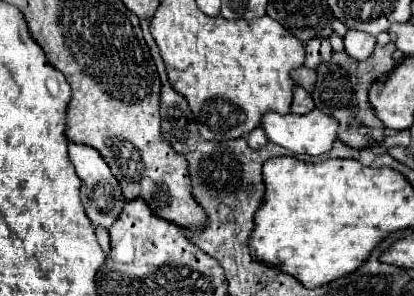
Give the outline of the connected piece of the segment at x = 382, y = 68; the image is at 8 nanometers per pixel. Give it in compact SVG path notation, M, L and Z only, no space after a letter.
M388 42L386 46L376 46L366 60L352 60L346 52L334 52L328 62L322 62L316 68L318 80L312 92L314 106L338 122L338 138L352 148L358 148L358 150L370 148L384 140L386 128L382 126L382 122L378 122L374 112L370 112L366 94L368 94L368 86L378 76L384 76L394 68L394 60L392 60L394 50L396 46L392 42Z

